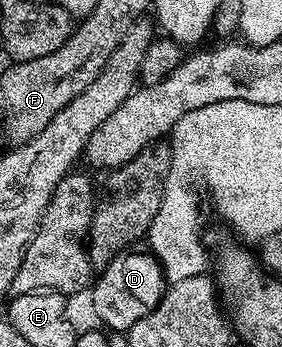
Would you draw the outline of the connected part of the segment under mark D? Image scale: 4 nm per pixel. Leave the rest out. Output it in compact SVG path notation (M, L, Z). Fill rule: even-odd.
M127 250L112 258L112 262L101 269L99 276L102 277L99 280L97 277L92 284L94 312L108 327L114 328L110 330L129 330L133 324L140 322L140 318L144 318L153 308L158 307L168 287L162 265L158 263L153 252L134 251Z

